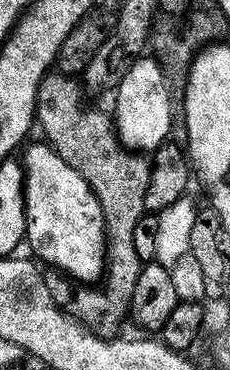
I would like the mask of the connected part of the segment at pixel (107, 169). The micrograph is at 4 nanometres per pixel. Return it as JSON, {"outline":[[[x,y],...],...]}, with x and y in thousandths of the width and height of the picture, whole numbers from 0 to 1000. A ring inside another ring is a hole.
{"outline":[[[213,195],[165,232],[152,330],[165,343],[178,338],[178,351],[196,359],[183,362],[191,381],[209,384],[257,422],[274,422],[274,432],[309,443],[309,454],[326,454],[326,465],[343,465],[343,476],[361,476],[361,486],[378,486],[378,497],[413,519],[457,586],[465,716],[435,768],[339,768],[300,743],[226,724],[200,727],[191,743],[204,789],[222,789],[222,811],[239,811],[239,822],[257,822],[265,838],[287,838],[322,859],[348,859],[391,886],[417,884],[417,870],[439,870],[435,900],[474,908],[496,900],[491,849],[543,854],[561,846],[570,789],[587,789],[587,757],[604,757],[604,735],[622,716],[613,695],[587,681],[587,605],[604,605],[604,595],[639,576],[630,532],[657,438],[626,414],[539,395],[496,322],[478,311],[470,319],[448,300],[383,286],[365,251],[374,254],[374,246],[330,208],[261,195]]]}

